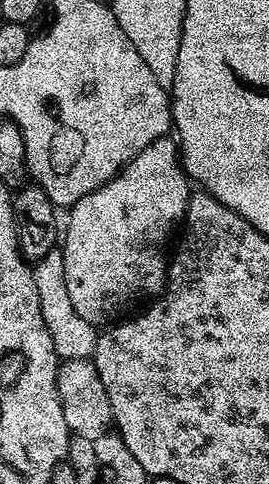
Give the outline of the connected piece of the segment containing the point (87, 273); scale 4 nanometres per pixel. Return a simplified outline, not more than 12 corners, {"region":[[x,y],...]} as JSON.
{"region":[[173,138],[69,208],[76,313],[109,324],[165,288],[192,183]]}

